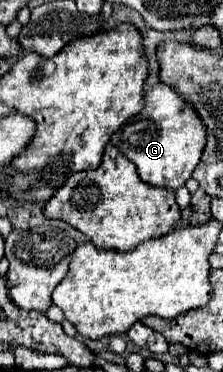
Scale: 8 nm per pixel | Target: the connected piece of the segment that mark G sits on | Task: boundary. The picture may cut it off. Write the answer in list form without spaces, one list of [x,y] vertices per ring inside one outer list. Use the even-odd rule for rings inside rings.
[[[157,84],[143,96],[143,110],[129,118],[113,136],[111,144],[119,148],[135,166],[143,182],[159,188],[181,188],[201,160],[205,148],[205,126],[197,114],[167,84]]]

